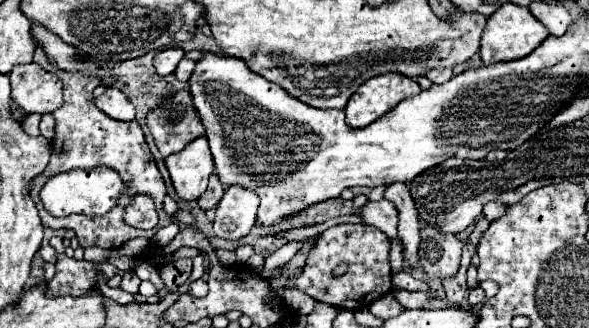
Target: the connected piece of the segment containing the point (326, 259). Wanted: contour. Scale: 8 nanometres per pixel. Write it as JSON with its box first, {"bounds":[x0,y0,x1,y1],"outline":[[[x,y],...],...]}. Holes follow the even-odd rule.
{"bounds":[293,225,391,309],"outline":[[[335,225],[323,231],[315,239],[315,247],[307,259],[307,265],[295,277],[293,287],[307,293],[315,301],[335,305],[339,309],[367,309],[381,295],[391,293],[391,267],[389,267],[389,239],[385,233],[371,225]],[[341,263],[349,265],[343,277],[333,277],[333,269]]]}

